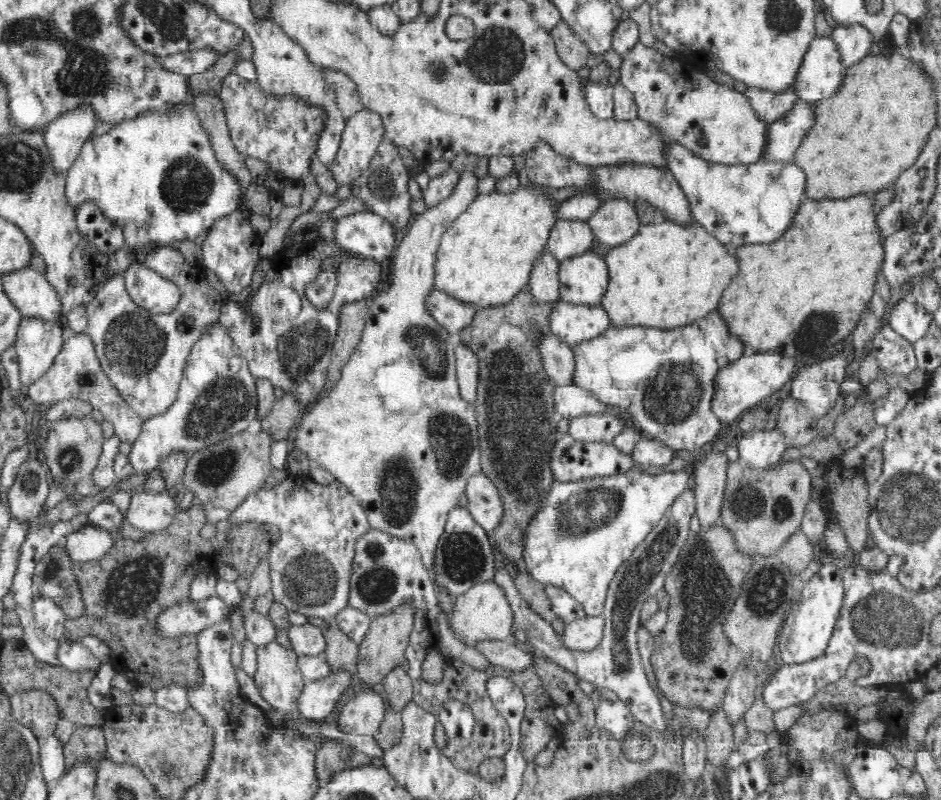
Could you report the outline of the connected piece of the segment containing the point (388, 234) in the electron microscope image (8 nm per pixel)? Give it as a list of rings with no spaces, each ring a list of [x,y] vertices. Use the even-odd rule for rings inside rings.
[[[366,212],[337,218],[331,230],[332,242],[343,250],[382,261],[395,245],[394,233],[384,218]]]

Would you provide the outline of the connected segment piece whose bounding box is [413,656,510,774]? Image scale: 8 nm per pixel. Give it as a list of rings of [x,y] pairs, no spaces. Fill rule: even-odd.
[[[452,656],[452,658],[444,658],[442,666],[442,678],[438,682],[423,681],[422,692],[420,692],[420,684],[416,688],[414,682],[414,700],[417,706],[426,706],[428,710],[436,708],[438,704],[442,704],[446,699],[460,699],[464,701],[473,713],[475,719],[474,730],[469,736],[470,740],[466,744],[452,744],[452,737],[448,738],[445,729],[438,720],[439,716],[434,714],[436,718],[435,737],[436,744],[444,751],[444,754],[452,761],[453,765],[462,768],[468,773],[476,773],[480,761],[486,757],[500,757],[509,747],[509,727],[506,720],[499,715],[494,709],[488,694],[486,693],[486,680],[494,673],[504,675],[506,670],[494,664],[490,664],[486,670],[476,670],[472,666],[468,666],[466,662],[462,662],[460,658]]]

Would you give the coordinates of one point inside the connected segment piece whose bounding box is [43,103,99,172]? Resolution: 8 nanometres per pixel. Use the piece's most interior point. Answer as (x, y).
(66, 134)

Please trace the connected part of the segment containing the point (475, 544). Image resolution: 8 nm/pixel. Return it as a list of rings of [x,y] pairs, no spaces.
[[[465,507],[453,508],[437,540],[431,558],[429,577],[437,590],[451,598],[460,596],[474,584],[492,581],[494,574],[493,556],[484,529],[471,517]]]

